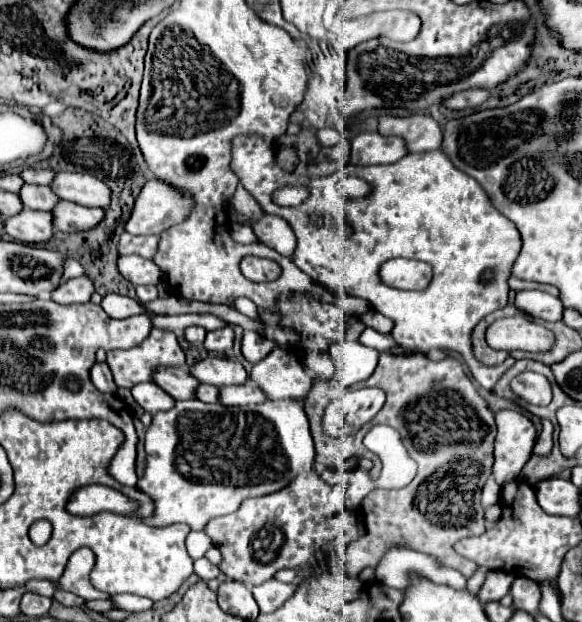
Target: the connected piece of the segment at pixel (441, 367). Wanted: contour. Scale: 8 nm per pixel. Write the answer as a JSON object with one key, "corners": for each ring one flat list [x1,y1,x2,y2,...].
{"corners":[[383,353,375,373,369,377,369,385,381,387,387,393,385,407,377,413,377,419,367,423,351,437,333,439,321,431,319,435,313,435,319,463,325,467,335,467,335,455,369,457,375,463,371,469,371,479,377,479,381,471,381,459,367,451,361,441,369,427,385,423,401,431,403,445,407,447,407,453,415,457,419,469,407,487,395,491,373,489,363,499,367,533,345,549,343,561,347,563,347,571,357,575,367,565,377,567,387,549,407,547,435,557,443,567,457,569,469,579,477,571,477,565,455,555,451,547,457,539,481,535,485,531,481,491,495,461,493,443,497,425,493,413,489,411,485,399,477,393,475,383,465,375,463,365,453,357,435,363,423,353]]}

